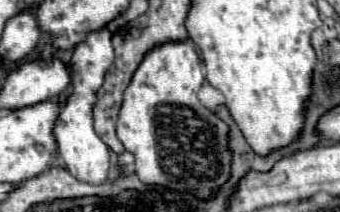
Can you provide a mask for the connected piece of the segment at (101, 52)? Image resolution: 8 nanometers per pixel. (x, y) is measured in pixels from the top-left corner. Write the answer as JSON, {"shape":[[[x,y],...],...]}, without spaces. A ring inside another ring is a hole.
{"shape":[[[108,29],[92,31],[86,41],[82,41],[70,59],[72,65],[72,91],[66,99],[66,103],[60,109],[58,121],[54,125],[54,139],[58,145],[58,155],[64,159],[68,171],[78,177],[80,181],[88,183],[104,183],[108,179],[108,167],[110,167],[110,149],[108,145],[94,133],[92,127],[92,109],[96,103],[96,93],[100,85],[104,83],[104,75],[108,67],[114,61],[114,49],[112,49],[112,33]]]}

